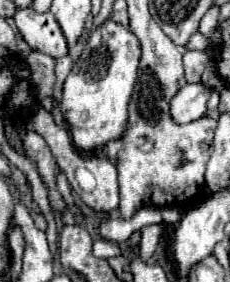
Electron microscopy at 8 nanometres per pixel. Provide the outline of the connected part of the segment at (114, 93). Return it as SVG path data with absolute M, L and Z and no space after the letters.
M109 19L103 23L103 27L99 25L95 31L91 31L87 47L65 81L61 99L61 111L69 123L71 139L77 149L91 153L125 135L129 125L127 105L133 95L139 57L139 39L127 27Z

